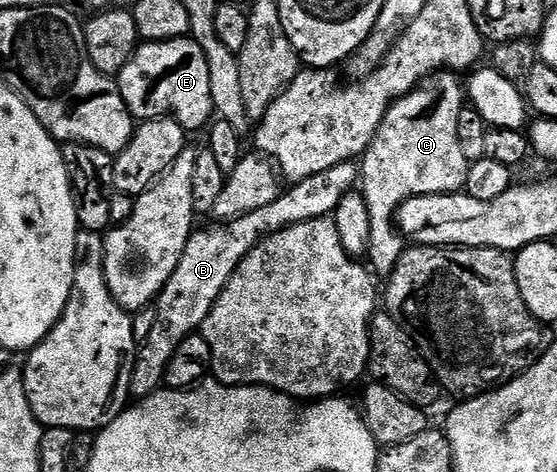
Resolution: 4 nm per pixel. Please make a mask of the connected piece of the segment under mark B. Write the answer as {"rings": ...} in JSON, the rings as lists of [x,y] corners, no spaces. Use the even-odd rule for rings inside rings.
{"rings":[[[355,161],[337,163],[337,167],[329,167],[329,171],[317,171],[317,175],[309,175],[309,179],[294,182],[287,187],[291,189],[284,188],[279,197],[273,199],[268,206],[241,217],[215,223],[212,229],[192,232],[169,283],[165,283],[154,302],[156,322],[153,323],[147,341],[138,346],[131,371],[131,393],[139,399],[150,397],[164,384],[167,360],[184,339],[192,336],[202,326],[221,291],[239,264],[246,259],[250,249],[254,249],[263,238],[288,229],[290,225],[315,221],[318,217],[330,218],[341,199],[356,188],[360,177]]]}

